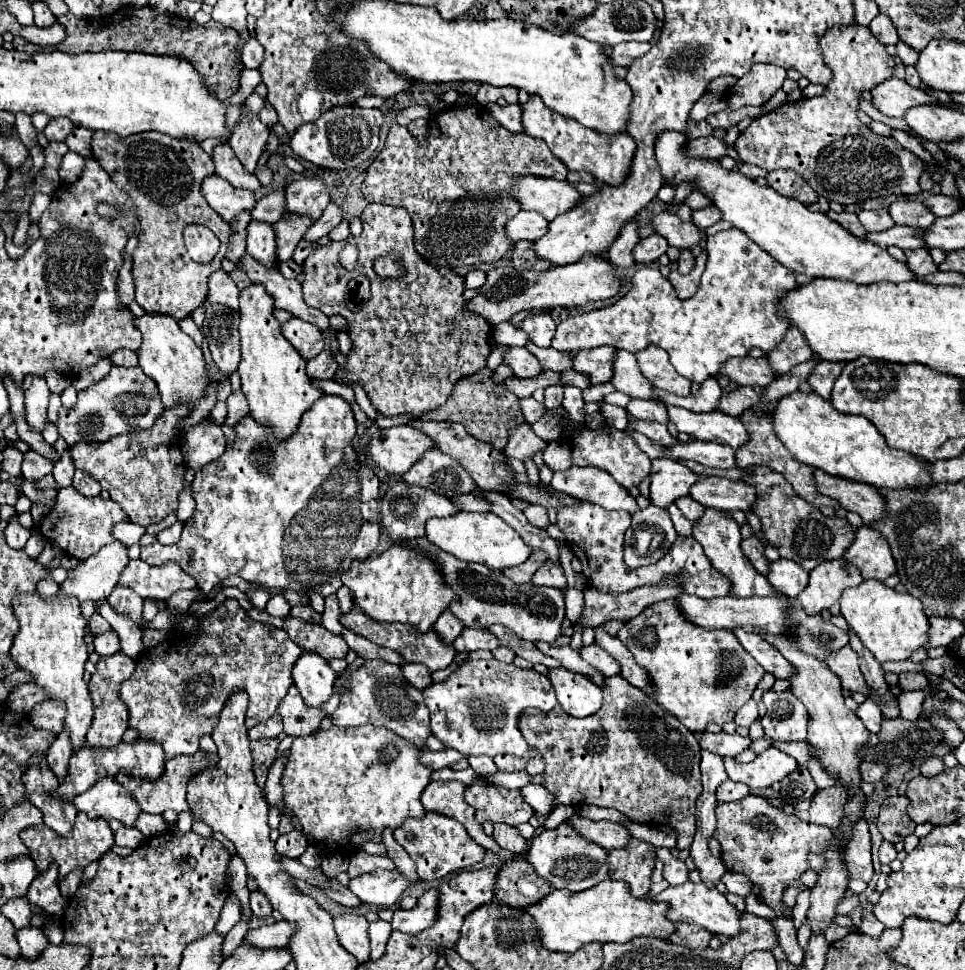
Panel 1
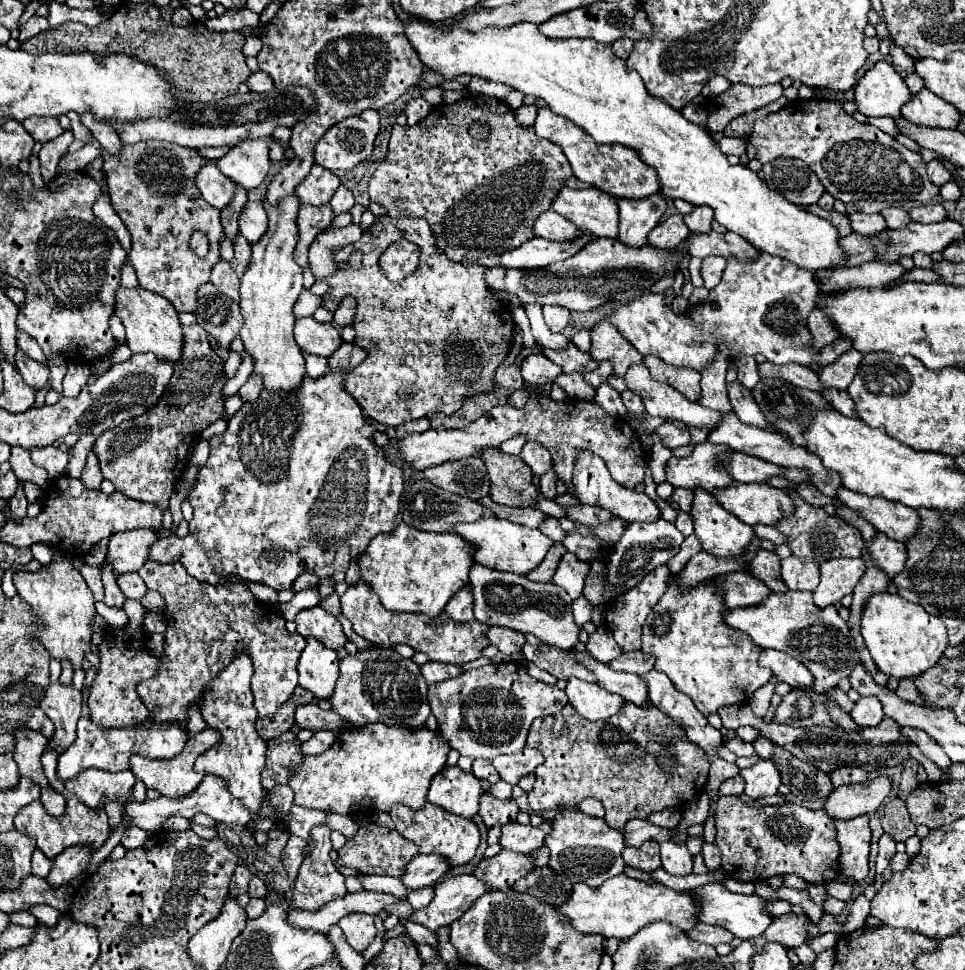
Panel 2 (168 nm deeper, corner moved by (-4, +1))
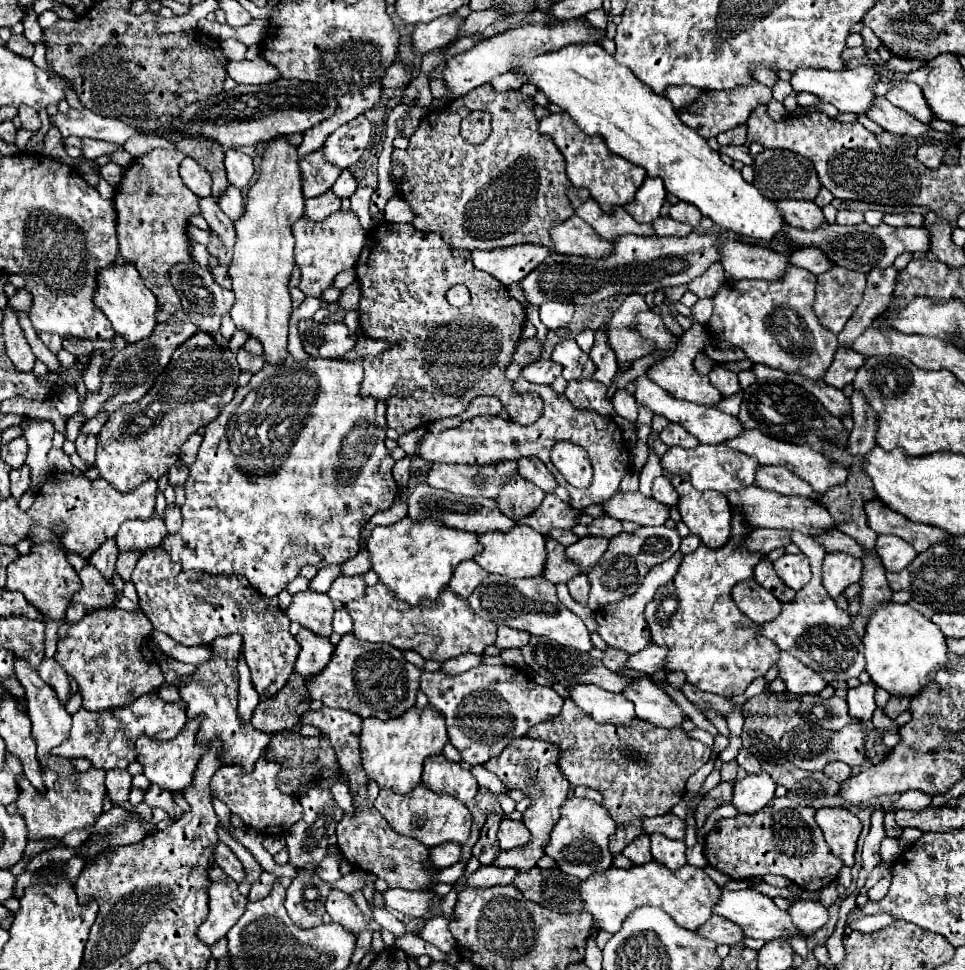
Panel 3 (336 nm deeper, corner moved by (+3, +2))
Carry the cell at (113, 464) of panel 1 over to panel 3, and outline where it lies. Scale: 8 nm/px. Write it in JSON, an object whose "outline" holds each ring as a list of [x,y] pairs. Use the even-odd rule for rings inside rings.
{"outline":[[[196,332],[176,348],[166,370],[144,398],[116,410],[98,434],[96,468],[118,492],[132,492],[144,480],[160,480],[178,460],[180,446],[200,426],[216,420],[236,392],[240,368],[228,348],[214,344],[208,332]]]}

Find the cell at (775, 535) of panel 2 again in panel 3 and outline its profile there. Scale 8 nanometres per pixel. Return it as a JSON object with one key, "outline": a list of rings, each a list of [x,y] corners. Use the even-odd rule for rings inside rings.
{"outline":[[[792,532],[792,544],[796,544],[810,558],[812,580],[802,590],[796,592],[796,600],[782,604],[782,612],[780,616],[776,616],[776,620],[758,624],[760,628],[758,634],[770,638],[782,652],[792,654],[802,664],[818,672],[828,684],[836,680],[856,678],[866,666],[864,646],[858,640],[856,632],[850,628],[852,616],[836,608],[834,600],[828,596],[828,592],[822,586],[820,566],[826,550],[818,542],[814,542],[810,536],[804,536],[802,532]]]}

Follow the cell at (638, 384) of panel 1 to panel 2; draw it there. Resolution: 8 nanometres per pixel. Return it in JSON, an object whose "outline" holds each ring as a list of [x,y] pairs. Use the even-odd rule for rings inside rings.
{"outline":[[[641,363],[641,365],[633,365],[633,367],[625,373],[625,381],[627,381],[627,387],[643,399],[643,403],[645,403],[649,415],[657,415],[657,417],[663,417],[663,419],[675,419],[675,421],[685,423],[687,427],[699,427],[699,429],[703,427],[703,429],[707,429],[707,431],[713,431],[713,429],[721,423],[721,419],[723,419],[723,415],[721,415],[719,411],[707,409],[707,407],[703,407],[703,405],[699,405],[699,403],[691,403],[691,401],[687,401],[687,397],[683,397],[683,395],[681,395],[679,391],[675,391],[673,387],[651,379],[649,369],[647,369],[643,363]]]}

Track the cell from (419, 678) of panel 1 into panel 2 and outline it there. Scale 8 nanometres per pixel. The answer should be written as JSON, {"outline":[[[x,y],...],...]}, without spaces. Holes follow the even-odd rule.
{"outline":[[[425,663],[421,667],[421,673],[425,677],[427,683],[437,683],[437,681],[443,681],[443,679],[449,679],[449,677],[457,677],[463,673],[463,667],[461,665],[445,665],[445,663]]]}

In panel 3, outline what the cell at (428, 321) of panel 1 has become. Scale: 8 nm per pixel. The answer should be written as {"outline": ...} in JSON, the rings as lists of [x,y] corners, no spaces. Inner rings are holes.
{"outline":[[[380,222],[370,228],[354,270],[360,284],[358,320],[362,334],[392,344],[382,356],[364,358],[364,380],[360,386],[360,396],[374,396],[386,402],[388,428],[406,434],[438,418],[458,416],[476,396],[496,396],[508,408],[510,418],[520,424],[532,424],[542,414],[538,394],[514,394],[512,382],[504,376],[526,320],[522,304],[510,298],[498,280],[474,268],[470,260],[454,256],[440,234],[420,232],[412,224]],[[456,284],[464,284],[470,290],[472,300],[468,306],[456,308],[446,300],[446,292]]]}

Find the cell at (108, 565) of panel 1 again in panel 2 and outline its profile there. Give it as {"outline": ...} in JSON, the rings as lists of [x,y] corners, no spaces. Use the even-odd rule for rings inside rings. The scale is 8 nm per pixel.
{"outline":[[[133,529],[115,533],[109,543],[107,561],[113,565],[115,575],[131,573],[143,567],[149,561],[149,549],[159,539],[151,529]]]}

